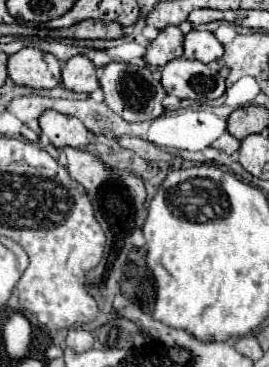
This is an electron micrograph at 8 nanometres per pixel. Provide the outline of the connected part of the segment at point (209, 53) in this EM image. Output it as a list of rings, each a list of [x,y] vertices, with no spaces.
[[[192,29],[188,35],[184,35],[184,57],[186,59],[210,63],[210,61],[218,61],[222,53],[224,53],[224,47],[218,43],[218,39],[210,31]]]

